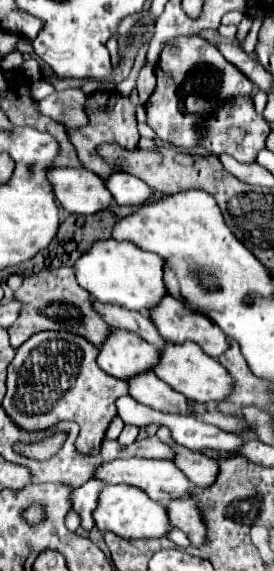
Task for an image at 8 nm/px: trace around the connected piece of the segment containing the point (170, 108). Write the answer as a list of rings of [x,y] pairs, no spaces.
[[[198,35],[171,39],[155,66],[155,75],[156,85],[149,97],[147,123],[155,129],[161,141],[181,149],[199,145],[199,135],[203,135],[199,127],[207,115],[217,111],[235,95],[251,95],[253,91],[253,83],[235,65],[231,65],[213,43]]]

